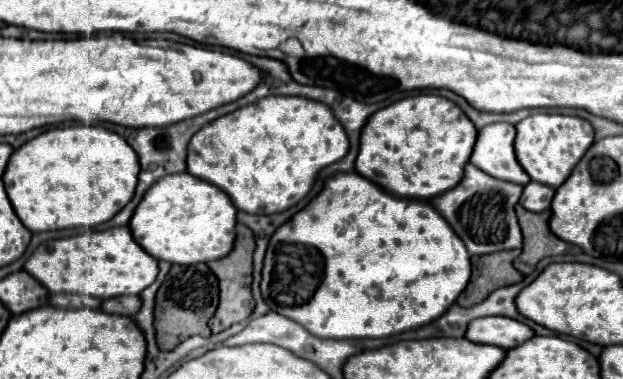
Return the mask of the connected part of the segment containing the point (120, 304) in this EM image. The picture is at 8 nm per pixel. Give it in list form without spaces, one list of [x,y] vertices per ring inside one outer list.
[[[112,297],[102,301],[102,311],[132,317],[140,309],[140,297]]]

